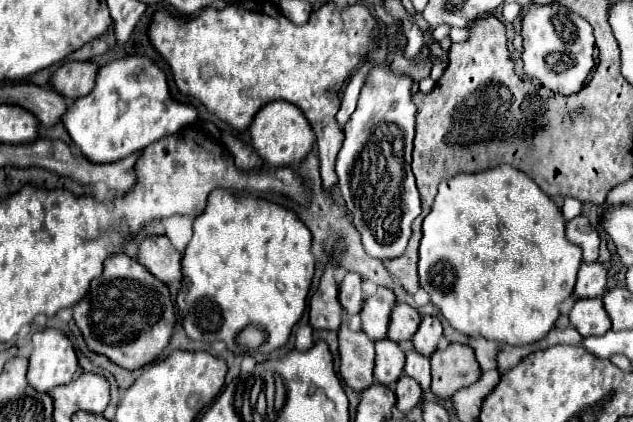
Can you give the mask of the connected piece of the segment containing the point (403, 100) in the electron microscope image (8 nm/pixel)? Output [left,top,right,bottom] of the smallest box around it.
[337,63,421,259]

